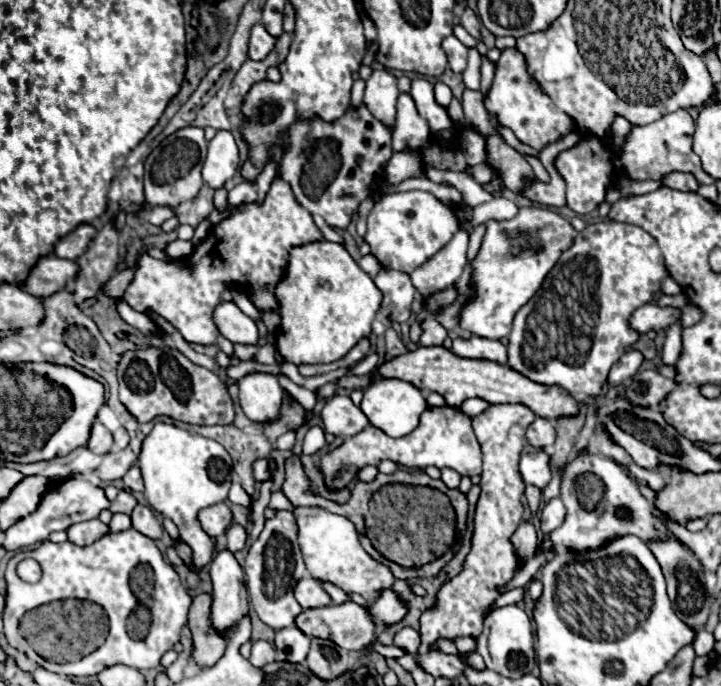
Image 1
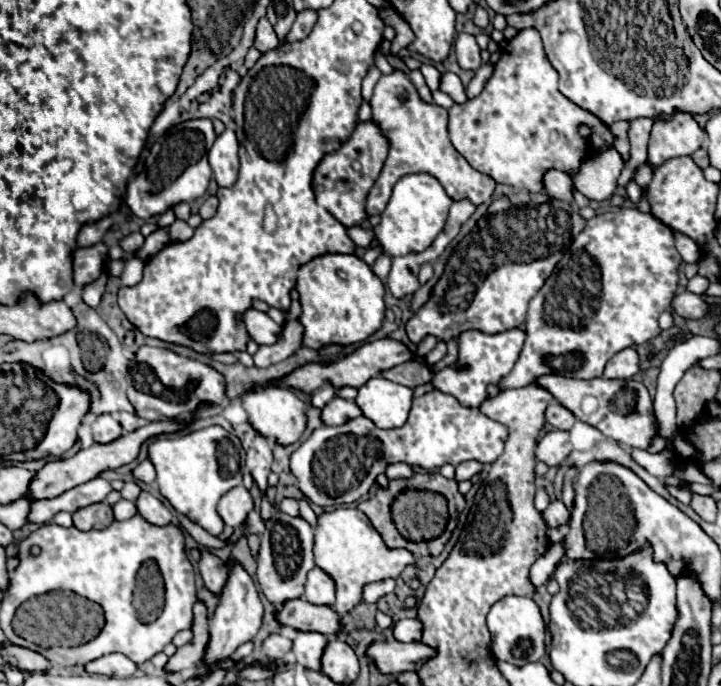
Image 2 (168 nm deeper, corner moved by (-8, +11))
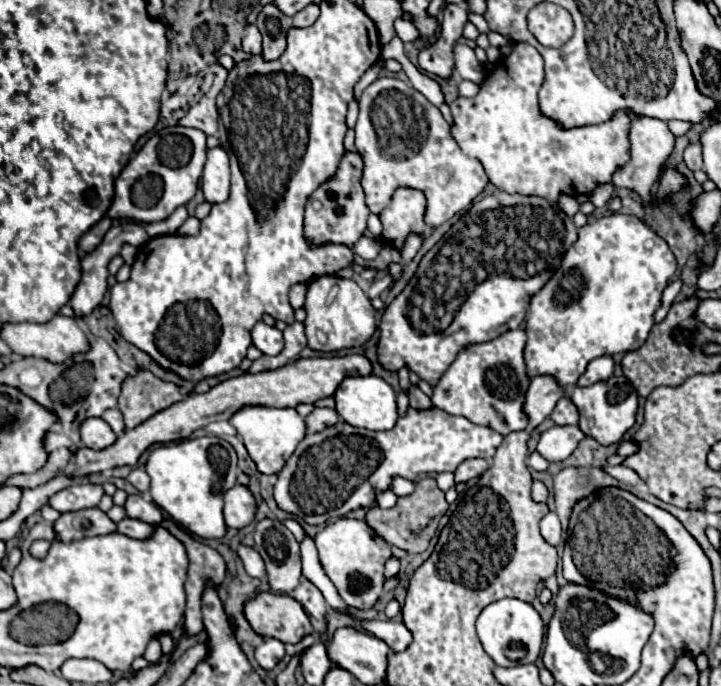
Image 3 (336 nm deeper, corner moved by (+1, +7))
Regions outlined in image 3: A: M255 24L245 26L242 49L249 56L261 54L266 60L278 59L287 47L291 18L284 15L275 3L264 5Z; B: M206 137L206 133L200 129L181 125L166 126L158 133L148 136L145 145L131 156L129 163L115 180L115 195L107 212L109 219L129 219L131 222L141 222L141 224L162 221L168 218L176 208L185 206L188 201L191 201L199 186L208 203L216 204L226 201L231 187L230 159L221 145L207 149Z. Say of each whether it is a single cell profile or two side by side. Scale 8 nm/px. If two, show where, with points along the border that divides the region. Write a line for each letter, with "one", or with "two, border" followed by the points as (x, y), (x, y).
A: two, border (255, 23), (261, 35), (261, 53)
B: two, border (207, 149), (200, 175), (200, 185)

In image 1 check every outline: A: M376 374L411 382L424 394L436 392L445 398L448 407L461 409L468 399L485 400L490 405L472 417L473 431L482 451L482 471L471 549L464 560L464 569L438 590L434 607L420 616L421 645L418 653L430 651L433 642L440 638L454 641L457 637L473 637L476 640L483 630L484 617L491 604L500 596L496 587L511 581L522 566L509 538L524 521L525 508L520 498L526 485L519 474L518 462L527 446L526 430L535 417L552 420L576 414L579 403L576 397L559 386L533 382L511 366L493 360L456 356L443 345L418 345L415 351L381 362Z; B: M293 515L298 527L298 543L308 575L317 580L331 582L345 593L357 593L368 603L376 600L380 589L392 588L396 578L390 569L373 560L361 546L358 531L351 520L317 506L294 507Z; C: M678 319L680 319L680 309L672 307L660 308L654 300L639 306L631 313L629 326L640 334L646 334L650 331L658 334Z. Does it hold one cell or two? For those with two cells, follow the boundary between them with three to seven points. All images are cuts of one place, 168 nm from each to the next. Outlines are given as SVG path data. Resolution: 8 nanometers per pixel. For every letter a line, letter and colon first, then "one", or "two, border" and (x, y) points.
A: two, border (490, 405), (503, 402), (523, 403), (536, 416)
B: one
C: one

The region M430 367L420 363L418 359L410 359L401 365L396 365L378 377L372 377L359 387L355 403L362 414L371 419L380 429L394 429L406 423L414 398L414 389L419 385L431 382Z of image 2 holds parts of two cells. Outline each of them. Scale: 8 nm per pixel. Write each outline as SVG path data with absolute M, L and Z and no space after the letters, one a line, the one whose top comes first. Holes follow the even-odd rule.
M410 359L410 361L406 361L401 365L396 365L381 373L380 376L400 385L405 385L405 387L409 387L412 390L419 385L431 382L432 378L430 367L420 363L418 359Z
M381 376L361 385L355 403L362 414L380 429L394 429L406 423L414 391Z

